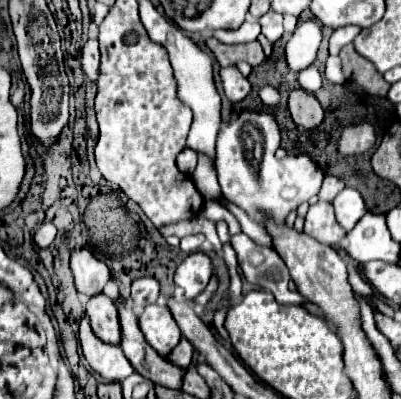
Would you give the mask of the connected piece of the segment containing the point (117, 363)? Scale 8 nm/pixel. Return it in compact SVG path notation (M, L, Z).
M84 316L80 320L80 344L82 344L84 358L88 360L88 364L104 380L110 380L110 382L124 380L126 376L130 376L134 372L134 368L130 366L122 348L120 346L110 346L106 342L98 340Z

